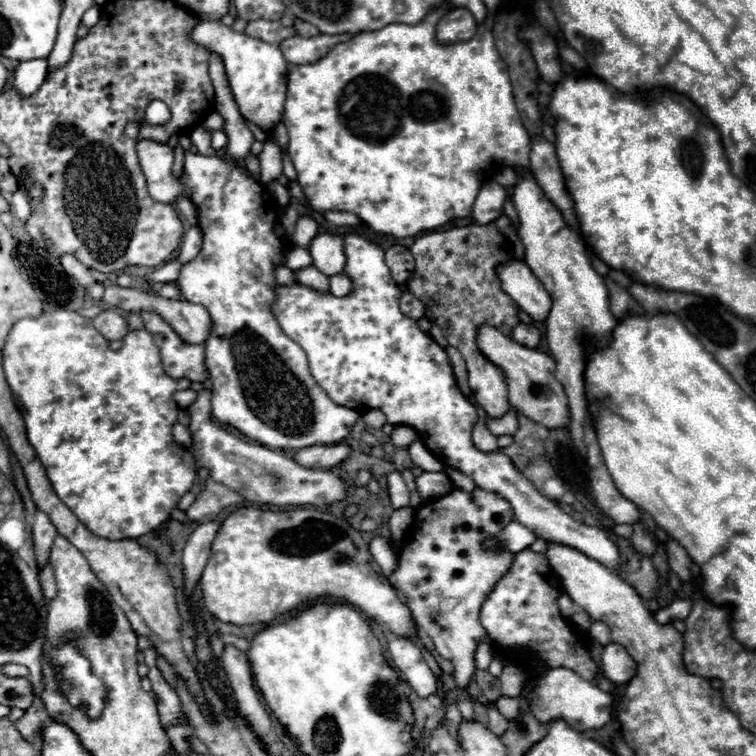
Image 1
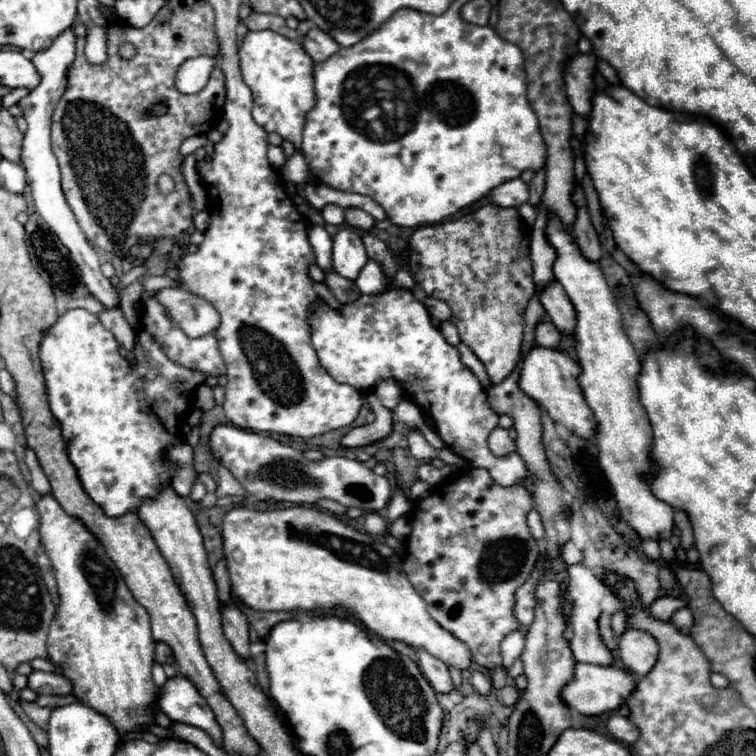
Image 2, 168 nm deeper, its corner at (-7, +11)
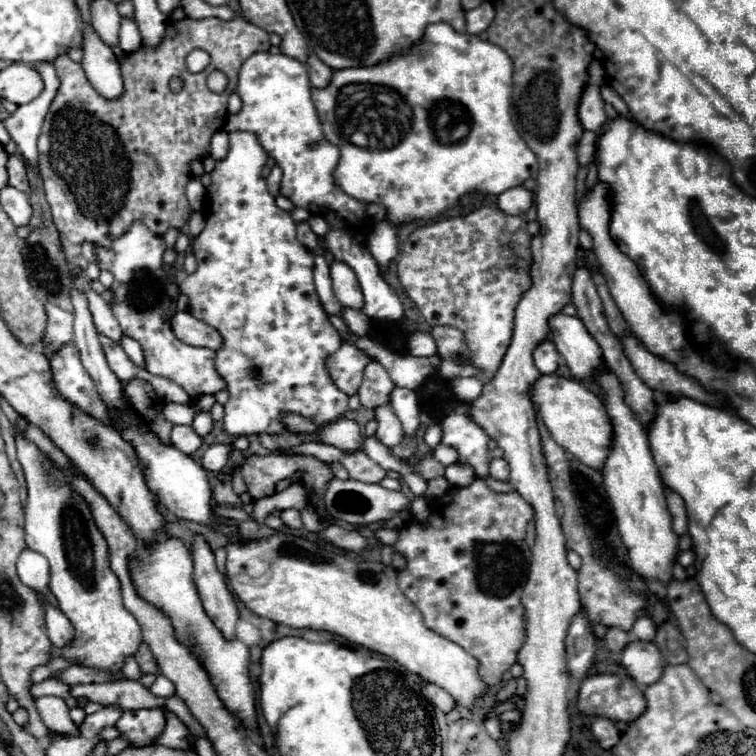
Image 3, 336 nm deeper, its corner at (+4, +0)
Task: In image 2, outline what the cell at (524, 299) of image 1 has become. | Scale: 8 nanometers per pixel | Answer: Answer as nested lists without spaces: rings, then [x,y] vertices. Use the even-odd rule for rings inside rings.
[[[551,280],[541,292],[539,302],[545,312],[551,316],[551,322],[565,334],[571,334],[571,324],[575,324],[575,312],[571,312],[571,300],[563,292],[563,286],[557,280]]]

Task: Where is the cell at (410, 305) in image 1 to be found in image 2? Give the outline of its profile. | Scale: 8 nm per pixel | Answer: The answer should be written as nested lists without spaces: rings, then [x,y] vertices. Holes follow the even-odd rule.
[[[427,296],[423,304],[427,306],[429,314],[431,314],[431,316],[435,316],[437,320],[449,320],[449,316],[451,316],[451,308],[449,308],[443,300],[437,300],[437,298]]]

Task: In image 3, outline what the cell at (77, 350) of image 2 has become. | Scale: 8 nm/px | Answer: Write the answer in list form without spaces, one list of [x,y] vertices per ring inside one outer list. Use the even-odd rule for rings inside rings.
[[[68,343],[58,353],[54,353],[50,357],[50,367],[60,395],[64,395],[70,403],[76,403],[76,407],[80,407],[84,413],[100,419],[106,425],[112,425],[108,409],[96,393],[90,375],[84,371],[74,345]]]

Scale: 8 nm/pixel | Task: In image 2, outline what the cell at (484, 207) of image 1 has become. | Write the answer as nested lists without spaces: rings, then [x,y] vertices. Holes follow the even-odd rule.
[[[519,178],[507,180],[507,182],[503,182],[503,184],[499,184],[497,188],[491,190],[491,202],[495,206],[501,206],[501,208],[519,206],[519,204],[527,202],[527,196],[529,196],[527,184]]]

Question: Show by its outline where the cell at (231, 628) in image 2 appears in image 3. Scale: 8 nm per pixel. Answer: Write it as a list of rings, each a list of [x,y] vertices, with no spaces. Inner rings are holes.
[[[202,535],[194,537],[192,543],[192,559],[194,559],[194,583],[200,593],[204,611],[216,623],[226,639],[234,639],[238,607],[226,585],[226,577],[216,569],[214,551],[206,543]]]

